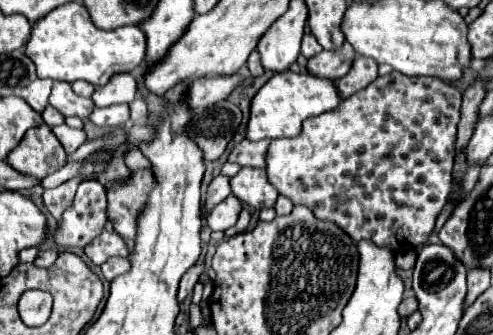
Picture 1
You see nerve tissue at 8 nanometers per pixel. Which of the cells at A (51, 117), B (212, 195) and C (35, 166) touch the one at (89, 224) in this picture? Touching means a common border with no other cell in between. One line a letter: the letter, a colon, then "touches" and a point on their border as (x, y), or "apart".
A: apart
B: apart
C: apart

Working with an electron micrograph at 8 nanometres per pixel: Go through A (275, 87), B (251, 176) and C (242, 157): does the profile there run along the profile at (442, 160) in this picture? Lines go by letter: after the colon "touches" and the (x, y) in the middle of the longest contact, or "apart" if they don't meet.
A: touches (304, 121)
B: touches (269, 182)
C: touches (265, 154)

